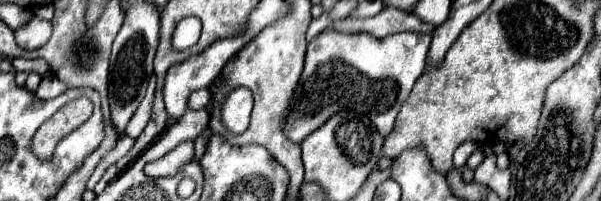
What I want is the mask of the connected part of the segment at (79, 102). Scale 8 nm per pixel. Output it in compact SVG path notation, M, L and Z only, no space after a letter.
M88 98L77 99L68 104L36 131L31 147L38 157L42 157L42 159L50 157L54 151L54 145L92 115L93 105Z

